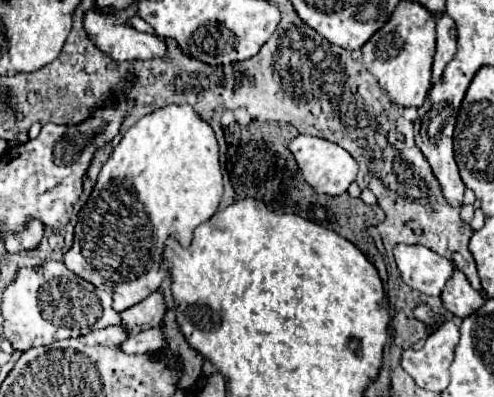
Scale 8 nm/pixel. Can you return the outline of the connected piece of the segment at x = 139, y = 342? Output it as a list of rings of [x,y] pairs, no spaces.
[[[158,327],[154,329],[148,329],[148,331],[142,331],[138,335],[128,335],[126,341],[122,341],[120,349],[128,355],[132,353],[154,353],[158,347],[162,347],[162,331],[158,331]]]

